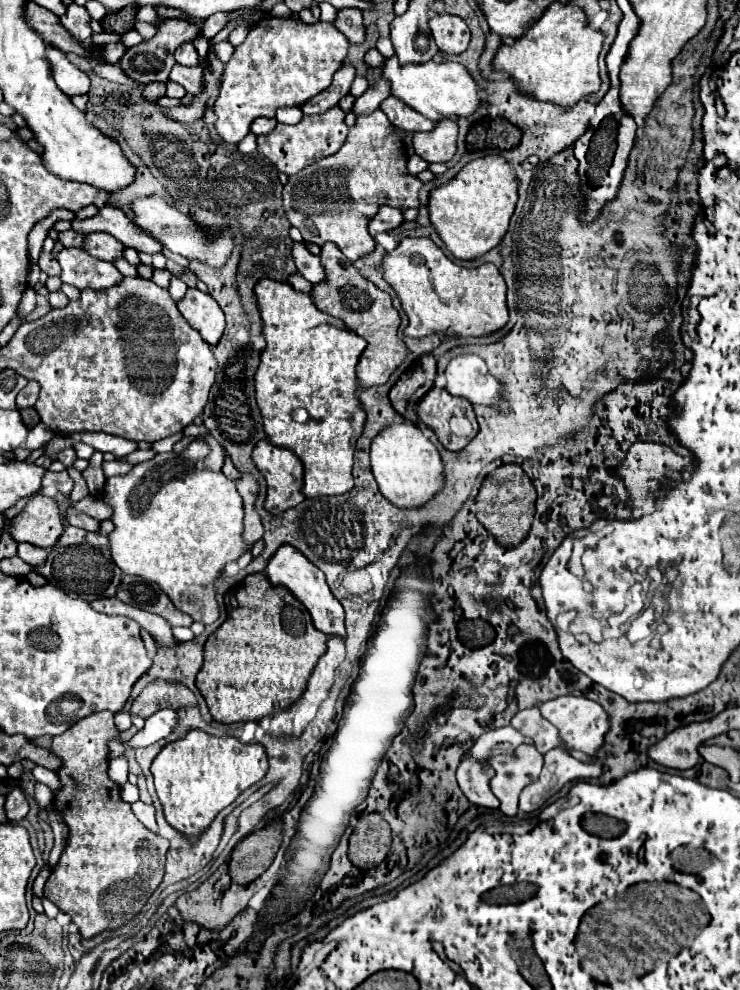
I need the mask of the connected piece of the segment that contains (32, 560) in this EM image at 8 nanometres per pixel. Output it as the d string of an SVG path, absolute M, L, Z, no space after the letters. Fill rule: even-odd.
M20 543L18 545L18 557L30 565L42 565L46 561L48 551L46 549L38 549L36 545L28 545L28 543Z

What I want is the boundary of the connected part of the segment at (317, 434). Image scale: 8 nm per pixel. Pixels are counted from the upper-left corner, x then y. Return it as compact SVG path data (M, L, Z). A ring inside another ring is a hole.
M260 279L254 287L258 311L262 317L262 335L266 339L266 349L262 353L260 367L254 375L256 387L256 403L260 407L264 419L264 431L268 441L276 447L290 449L304 463L304 485L302 493L306 497L320 495L342 495L352 489L352 459L356 441L362 435L364 411L358 401L358 383L354 367L358 363L360 353L366 347L366 341L358 337L352 329L348 329L342 321L318 311L310 299L310 295L296 291L286 281ZM304 407L308 411L308 421L294 421L292 413Z

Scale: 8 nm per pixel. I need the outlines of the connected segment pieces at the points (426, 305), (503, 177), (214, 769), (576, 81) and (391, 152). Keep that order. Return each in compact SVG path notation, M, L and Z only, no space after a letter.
M406 237L382 259L382 277L396 291L408 317L404 335L448 335L482 337L508 323L506 283L492 263L480 267L460 267L452 263L430 239Z
M488 155L470 161L450 183L430 191L428 217L446 249L456 259L476 259L502 241L516 201L518 177L514 167L500 155Z
M190 729L182 739L164 745L150 771L166 821L188 839L196 841L224 807L264 777L268 771L268 757L260 743L246 745L236 737L212 737L200 729Z
M552 3L538 21L512 45L500 43L492 67L504 71L520 85L520 91L538 101L556 103L556 107L572 109L584 95L600 89L598 77L598 53L602 49L604 35L586 27L586 15L576 5Z
M380 109L358 117L338 153L304 167L288 179L282 191L282 205L290 225L300 229L304 241L316 245L332 241L354 261L374 249L368 221L378 211L378 205L418 207L422 181L408 173L404 143L390 133L390 127L392 123Z

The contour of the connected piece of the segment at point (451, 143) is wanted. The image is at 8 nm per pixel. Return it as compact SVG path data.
M436 121L430 133L414 133L412 147L428 163L446 163L456 153L458 125L454 121Z

